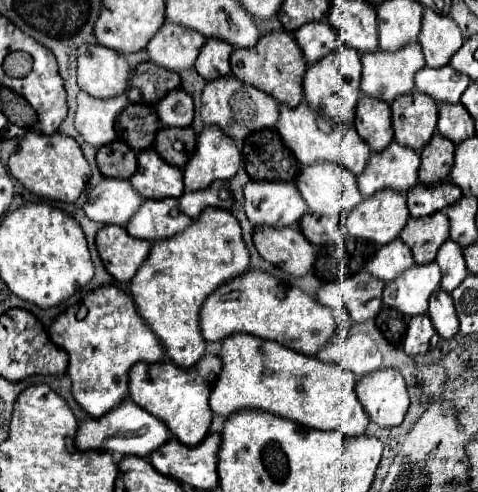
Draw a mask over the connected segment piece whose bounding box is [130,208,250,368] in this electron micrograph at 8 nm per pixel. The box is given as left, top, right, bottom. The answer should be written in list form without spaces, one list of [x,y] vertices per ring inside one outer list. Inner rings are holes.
[[[204,208],[180,234],[152,242],[148,258],[130,280],[130,292],[138,314],[160,338],[166,356],[174,364],[190,368],[204,356],[206,340],[202,340],[200,332],[200,306],[216,286],[248,268],[250,256],[242,240],[240,222],[232,212],[222,208]]]

